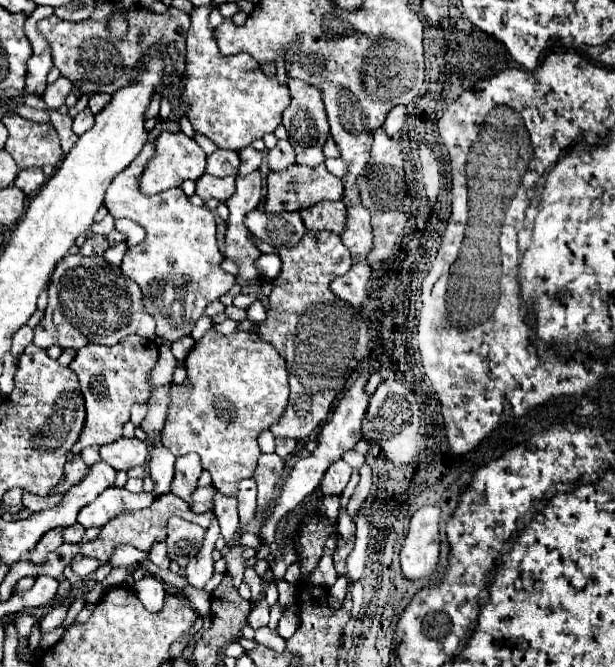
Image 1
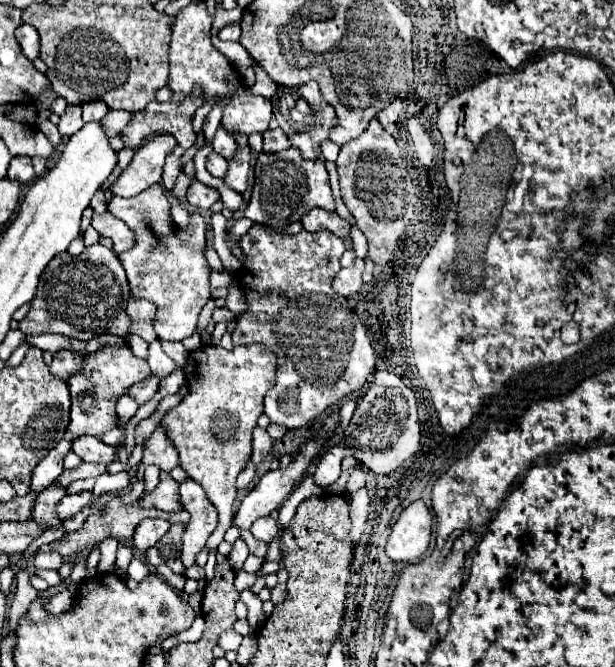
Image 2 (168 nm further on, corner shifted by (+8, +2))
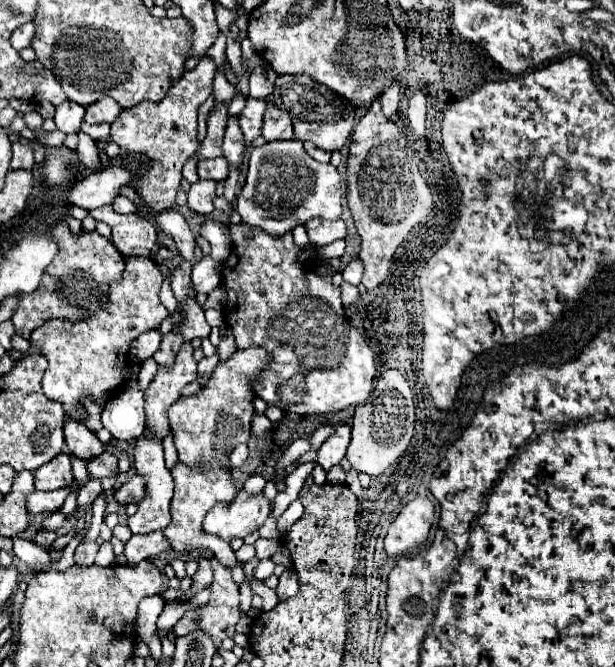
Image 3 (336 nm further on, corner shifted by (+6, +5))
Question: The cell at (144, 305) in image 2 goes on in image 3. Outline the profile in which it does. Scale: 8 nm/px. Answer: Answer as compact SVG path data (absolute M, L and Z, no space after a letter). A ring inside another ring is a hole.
M126 257L122 277L108 287L106 307L82 321L50 319L32 331L30 343L40 347L40 355L48 361L42 377L44 395L58 401L68 419L82 421L86 417L84 397L104 405L126 385L124 367L118 367L118 353L126 353L140 333L156 329L168 317L168 309L158 297L162 281L164 277L150 257Z

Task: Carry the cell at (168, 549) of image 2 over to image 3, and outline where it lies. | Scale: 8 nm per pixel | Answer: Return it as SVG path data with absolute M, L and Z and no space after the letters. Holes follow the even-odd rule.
M154 531L154 533L146 533L146 535L132 535L130 541L126 543L124 549L124 557L128 559L128 563L136 565L144 559L152 559L160 553L168 553L170 545L166 541L166 537L162 535L162 531Z

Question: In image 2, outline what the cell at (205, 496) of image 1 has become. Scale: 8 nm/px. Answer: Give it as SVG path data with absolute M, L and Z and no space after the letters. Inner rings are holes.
M166 472L160 474L160 484L150 492L144 494L142 498L142 506L144 508L158 508L164 512L178 512L184 510L184 504L180 504L180 482L176 482L172 476L168 476Z

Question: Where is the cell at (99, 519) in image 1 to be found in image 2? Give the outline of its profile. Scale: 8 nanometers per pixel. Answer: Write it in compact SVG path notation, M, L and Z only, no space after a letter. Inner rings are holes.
M78 492L78 494L72 494L72 496L64 496L62 502L58 504L56 512L62 520L66 520L68 516L74 516L76 512L80 512L80 508L88 506L90 498L92 498L92 492Z

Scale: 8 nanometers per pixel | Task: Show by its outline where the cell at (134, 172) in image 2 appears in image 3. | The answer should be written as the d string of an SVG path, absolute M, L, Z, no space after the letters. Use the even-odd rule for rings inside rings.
M110 165L106 169L94 171L82 177L68 193L68 203L92 211L96 207L108 205L114 201L122 185L132 181L132 173L118 165Z

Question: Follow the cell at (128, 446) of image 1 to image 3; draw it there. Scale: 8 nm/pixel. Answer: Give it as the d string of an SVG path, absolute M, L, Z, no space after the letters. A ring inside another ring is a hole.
M68 419L64 425L64 439L68 445L68 451L74 453L78 459L90 459L100 453L104 453L104 443L98 441L98 437L86 429L86 425Z

